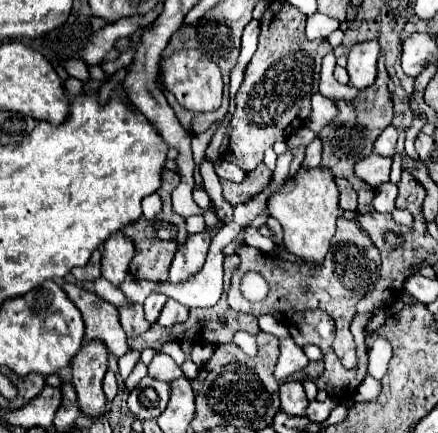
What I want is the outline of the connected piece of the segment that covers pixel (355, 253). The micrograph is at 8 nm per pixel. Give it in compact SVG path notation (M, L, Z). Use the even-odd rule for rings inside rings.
M342 217L338 219L338 229L336 229L336 235L330 241L330 249L328 249L326 257L320 265L314 265L314 267L312 265L290 263L286 259L280 259L276 253L262 253L260 249L248 247L248 245L240 245L236 249L236 253L240 255L242 263L232 277L232 287L228 291L228 305L232 309L252 313L256 317L268 313L268 315L280 317L280 319L290 315L290 313L296 313L296 311L324 309L336 321L334 353L340 357L344 367L348 367L348 369L356 367L358 357L356 357L354 335L350 333L350 323L356 315L358 301L374 287L374 283L378 279L380 253L378 253L376 245L370 241L370 237L366 237L354 221L346 221ZM248 271L260 273L268 283L268 295L266 295L266 299L262 299L258 303L252 303L252 301L244 299L242 291L240 291L242 277Z

